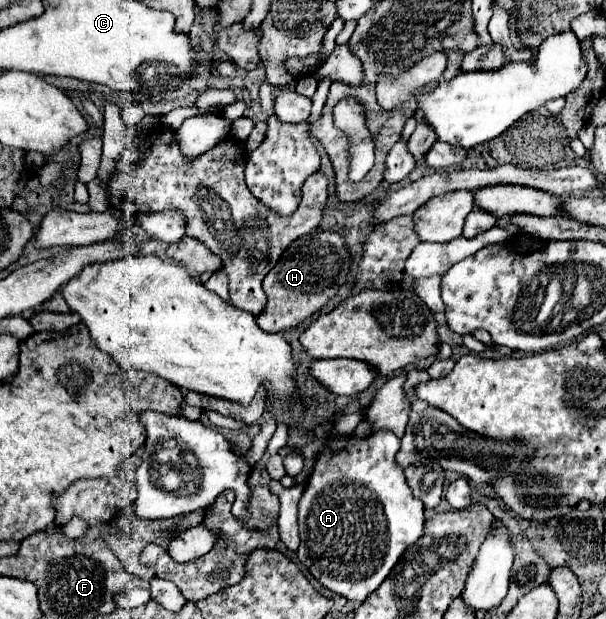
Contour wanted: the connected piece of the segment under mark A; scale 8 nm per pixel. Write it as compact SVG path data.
M374 430L366 438L330 438L316 456L312 474L306 480L298 502L300 548L298 560L328 590L346 596L352 602L364 602L398 562L402 552L422 536L424 506L412 496L404 470L396 464L400 438L390 430Z

